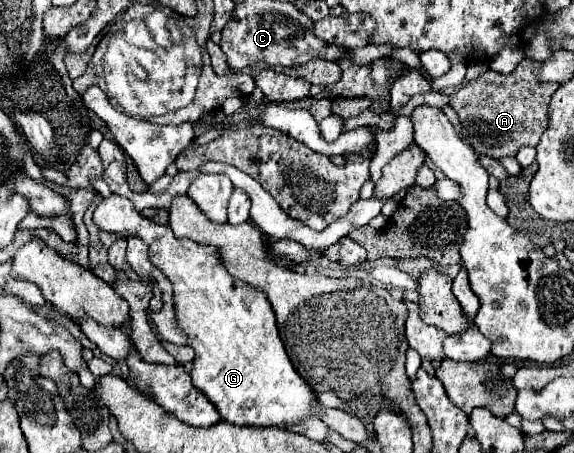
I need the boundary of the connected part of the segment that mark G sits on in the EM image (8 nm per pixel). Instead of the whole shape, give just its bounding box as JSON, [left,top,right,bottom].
[94,195,320,427]

